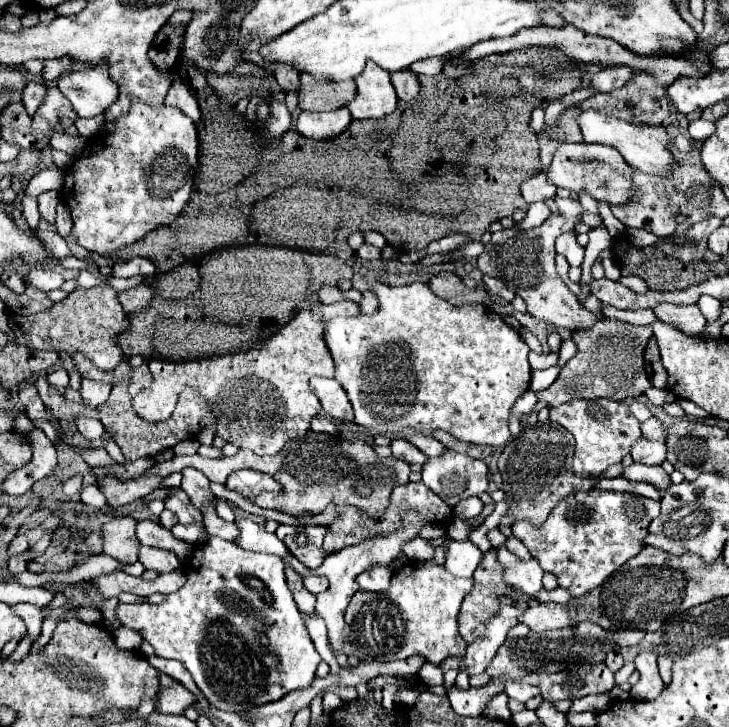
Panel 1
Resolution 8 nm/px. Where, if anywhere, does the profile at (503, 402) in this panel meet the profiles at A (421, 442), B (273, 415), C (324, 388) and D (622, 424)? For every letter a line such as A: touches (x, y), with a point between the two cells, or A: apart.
A: touches (417, 433)
B: touches (329, 350)
C: touches (346, 397)
D: apart

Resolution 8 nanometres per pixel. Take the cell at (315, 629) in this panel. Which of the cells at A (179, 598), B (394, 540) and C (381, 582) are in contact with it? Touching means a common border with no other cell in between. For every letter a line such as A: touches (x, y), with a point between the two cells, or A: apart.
A: touches (311, 639)
B: touches (326, 632)
C: apart

